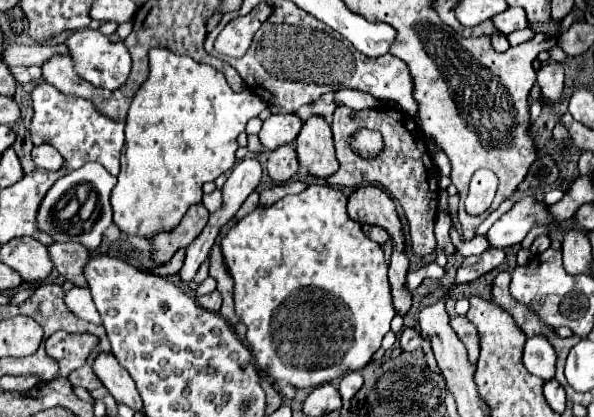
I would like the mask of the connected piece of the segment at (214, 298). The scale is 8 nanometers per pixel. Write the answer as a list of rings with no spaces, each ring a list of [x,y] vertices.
[[[213,291],[209,295],[197,297],[197,301],[199,301],[201,307],[205,307],[205,309],[209,309],[213,313],[219,313],[219,309],[221,309],[221,295],[219,295],[219,291]]]

